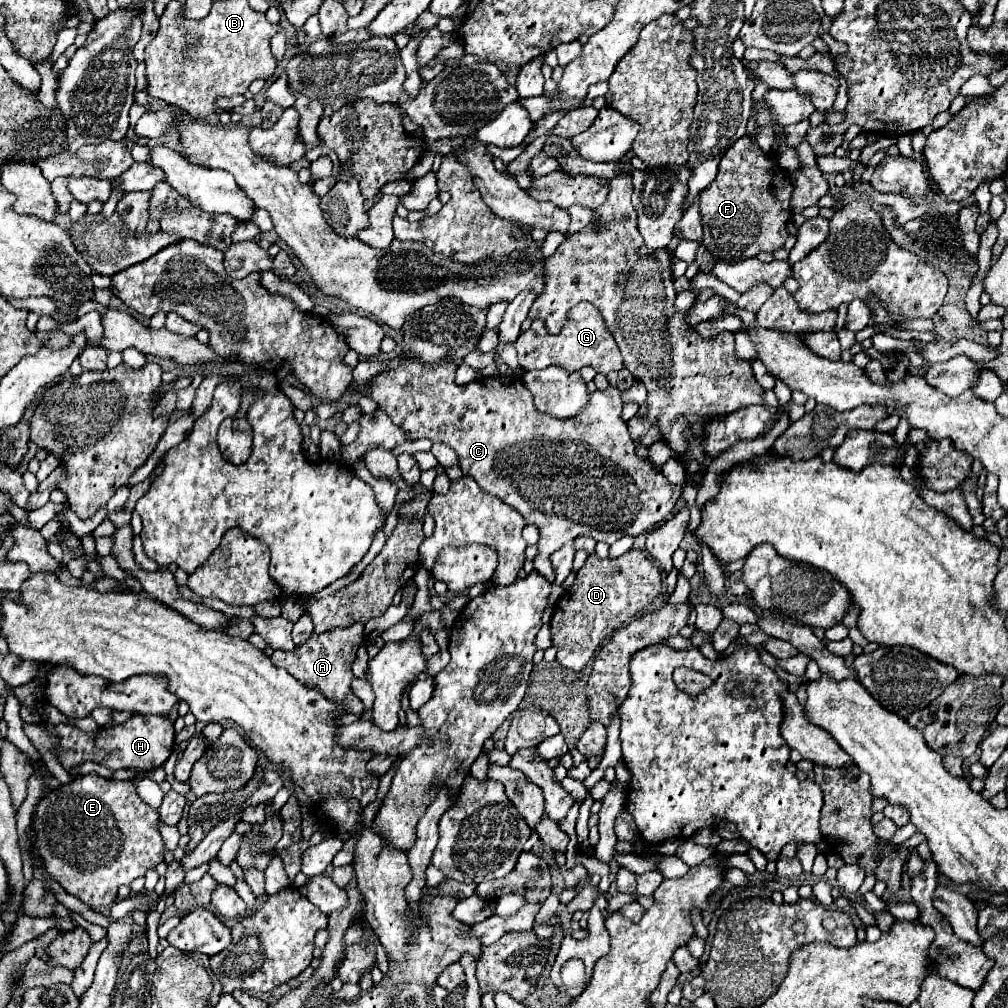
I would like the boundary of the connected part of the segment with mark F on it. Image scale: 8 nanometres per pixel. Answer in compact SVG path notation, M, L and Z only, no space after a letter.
M750 135L740 137L720 159L720 171L714 183L700 195L700 217L704 229L704 247L720 261L738 263L750 257L756 257L762 251L776 251L784 245L788 231L786 225L792 217L788 209L788 201L792 195L792 183L788 173L778 165L772 153L764 153Z

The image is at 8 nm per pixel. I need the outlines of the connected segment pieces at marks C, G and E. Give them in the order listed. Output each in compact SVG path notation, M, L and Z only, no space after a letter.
M402 355L396 369L378 373L370 385L360 391L374 399L374 403L400 425L408 439L430 439L432 443L446 443L458 455L458 465L464 475L472 475L476 483L490 495L502 499L514 507L526 523L534 523L540 531L540 553L534 559L534 569L548 581L554 581L554 571L548 565L548 557L564 543L574 541L580 535L592 537L612 545L624 535L638 537L652 529L674 509L682 495L682 485L670 483L652 461L642 461L634 455L636 443L632 441L626 423L620 419L622 397L616 387L596 391L590 395L588 407L576 415L576 419L556 419L536 411L530 391L524 387L518 375L500 377L476 377L468 385L454 381L458 365L454 361L440 361L436 365L424 365L416 357Z
M580 303L580 305L572 307L572 311L568 313L568 319L566 319L566 325L556 335L548 333L544 323L540 323L540 319L534 319L530 329L520 333L514 347L518 353L518 363L524 371L558 365L566 371L580 371L582 367L592 367L598 373L608 375L610 371L620 371L624 367L622 355L616 347L612 333L608 331L608 327L602 319L602 313L598 311L598 307L594 307L590 303Z
M88 773L72 779L38 801L32 817L34 847L40 855L46 873L56 879L68 893L90 907L110 905L116 901L118 887L130 885L136 877L144 877L148 869L164 861L164 841L158 833L158 811L142 803L132 781L114 781Z

